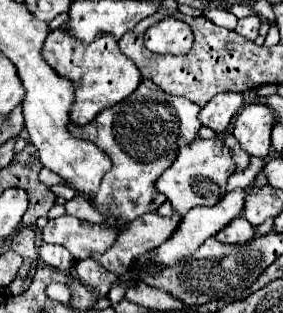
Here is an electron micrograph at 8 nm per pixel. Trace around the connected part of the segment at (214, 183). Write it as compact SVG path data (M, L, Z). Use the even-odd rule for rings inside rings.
M221 138L213 140L195 140L191 146L179 150L171 168L161 174L157 188L167 196L173 204L173 210L181 216L193 206L213 206L225 196L227 178L235 172L235 162L231 160L231 150L225 146Z

